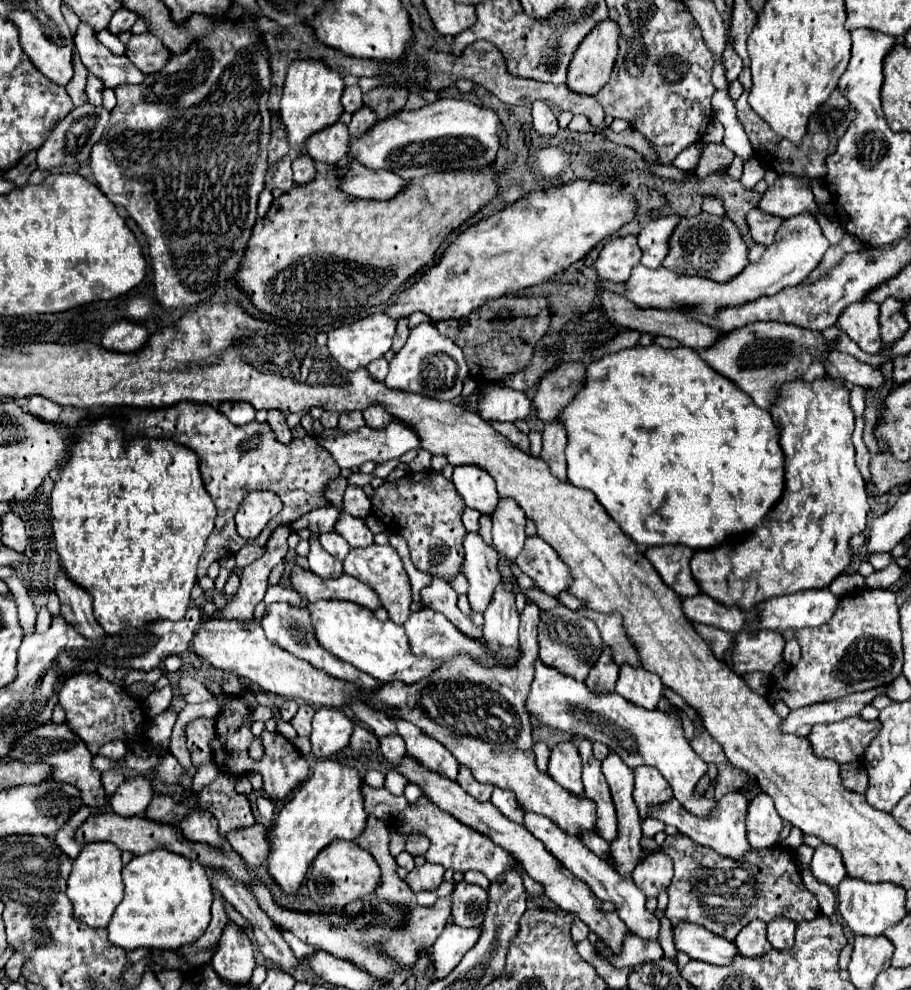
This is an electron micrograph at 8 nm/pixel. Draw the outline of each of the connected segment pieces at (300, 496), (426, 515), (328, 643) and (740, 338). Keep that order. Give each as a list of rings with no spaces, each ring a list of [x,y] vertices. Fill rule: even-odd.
[[[180,402],[176,408],[160,408],[160,410],[142,410],[142,408],[120,408],[120,410],[102,410],[102,412],[92,412],[90,418],[94,416],[110,416],[114,418],[116,424],[124,430],[124,438],[132,440],[136,436],[148,436],[148,438],[172,438],[178,444],[190,448],[192,452],[198,454],[198,464],[200,464],[200,474],[204,480],[204,488],[212,496],[218,516],[216,516],[216,526],[206,540],[204,554],[198,562],[198,578],[206,576],[206,568],[226,556],[234,556],[242,546],[246,544],[258,544],[264,546],[272,534],[272,530],[278,524],[292,524],[306,512],[322,506],[330,506],[324,500],[324,488],[328,480],[340,476],[340,468],[336,468],[336,462],[324,448],[316,448],[312,444],[312,436],[292,440],[288,446],[280,444],[274,438],[272,428],[264,422],[250,422],[244,426],[232,424],[218,408],[210,404],[192,404],[192,402]],[[254,490],[272,490],[280,496],[284,508],[278,516],[274,516],[266,528],[260,532],[256,540],[244,540],[236,532],[234,524],[234,514],[244,500],[248,492]]]
[[[408,472],[396,482],[384,482],[370,496],[372,512],[390,530],[402,534],[410,548],[410,558],[414,566],[446,582],[460,572],[464,562],[462,540],[466,528],[462,524],[464,500],[454,490],[454,484],[446,480],[440,472]]]
[[[320,600],[316,604],[310,604],[308,608],[314,620],[316,638],[320,640],[320,646],[380,682],[400,680],[404,684],[414,684],[430,676],[444,664],[444,660],[432,660],[426,656],[412,654],[404,628],[392,624],[390,620],[376,620],[374,612],[364,606],[340,600]]]
[[[756,322],[744,328],[732,330],[724,338],[720,338],[712,348],[700,350],[702,360],[712,366],[716,372],[732,380],[740,386],[758,408],[770,410],[782,382],[790,380],[814,380],[824,378],[824,354],[828,352],[828,344],[824,342],[820,332],[804,332],[804,328],[792,328],[790,324],[776,322]]]

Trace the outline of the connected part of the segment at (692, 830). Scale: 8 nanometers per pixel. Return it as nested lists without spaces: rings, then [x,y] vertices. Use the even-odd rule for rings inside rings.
[[[732,792],[732,794],[726,794],[718,802],[716,816],[712,816],[712,820],[700,820],[698,816],[692,816],[688,810],[680,808],[680,804],[676,804],[676,800],[672,804],[664,804],[664,808],[660,808],[660,812],[652,812],[652,816],[662,820],[664,824],[676,826],[682,834],[686,834],[688,838],[692,838],[700,846],[708,846],[724,858],[744,862],[744,856],[752,850],[752,846],[746,840],[746,828],[744,828],[744,818],[746,818],[746,812],[748,812],[748,804],[750,802],[740,792]]]

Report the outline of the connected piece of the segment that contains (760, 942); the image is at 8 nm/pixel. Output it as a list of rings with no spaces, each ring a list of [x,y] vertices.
[[[752,920],[748,922],[740,934],[736,936],[734,944],[738,946],[740,954],[742,956],[748,956],[748,958],[754,958],[754,956],[762,956],[766,952],[772,950],[772,946],[768,944],[766,940],[766,924],[760,922],[760,920]]]

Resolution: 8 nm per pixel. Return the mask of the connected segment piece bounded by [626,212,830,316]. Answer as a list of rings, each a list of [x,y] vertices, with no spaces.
[[[802,212],[800,216],[792,216],[782,222],[776,232],[776,240],[766,248],[764,256],[758,262],[750,262],[736,278],[728,282],[714,282],[702,276],[686,276],[666,268],[644,268],[638,264],[630,276],[626,298],[638,304],[640,308],[658,308],[658,310],[684,310],[714,316],[722,308],[746,304],[758,300],[760,296],[770,296],[780,292],[782,288],[800,284],[822,260],[828,240],[822,234],[822,228],[812,212]]]

